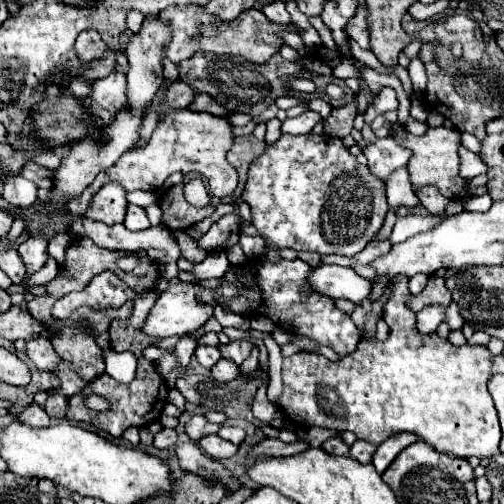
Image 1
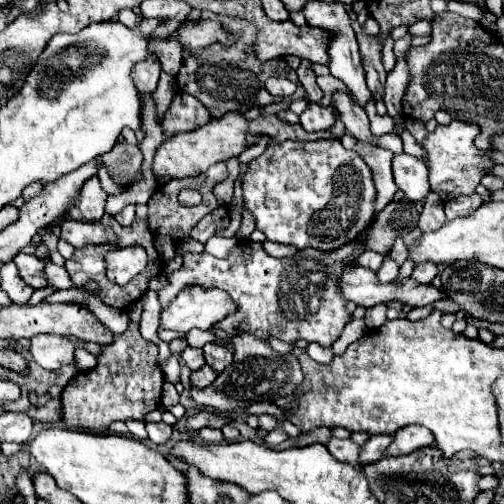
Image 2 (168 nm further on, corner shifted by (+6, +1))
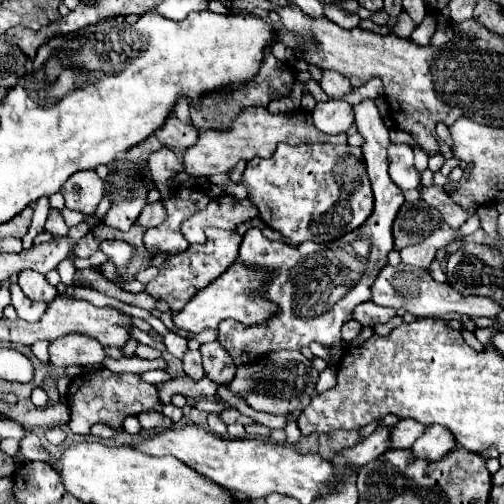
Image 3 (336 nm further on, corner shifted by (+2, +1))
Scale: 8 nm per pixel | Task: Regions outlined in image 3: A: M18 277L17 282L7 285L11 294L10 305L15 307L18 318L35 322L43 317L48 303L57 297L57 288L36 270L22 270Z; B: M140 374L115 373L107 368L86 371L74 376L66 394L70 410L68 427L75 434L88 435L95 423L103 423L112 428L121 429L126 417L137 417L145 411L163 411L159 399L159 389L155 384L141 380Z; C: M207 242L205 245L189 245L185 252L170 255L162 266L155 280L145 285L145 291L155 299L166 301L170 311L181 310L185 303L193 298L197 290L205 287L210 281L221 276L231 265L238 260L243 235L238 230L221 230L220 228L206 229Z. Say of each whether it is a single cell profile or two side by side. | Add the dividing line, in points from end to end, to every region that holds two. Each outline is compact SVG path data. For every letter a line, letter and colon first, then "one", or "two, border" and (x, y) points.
A: two, border (17, 281), (20, 289), (30, 299), (43, 300), (47, 303)
B: one
C: one

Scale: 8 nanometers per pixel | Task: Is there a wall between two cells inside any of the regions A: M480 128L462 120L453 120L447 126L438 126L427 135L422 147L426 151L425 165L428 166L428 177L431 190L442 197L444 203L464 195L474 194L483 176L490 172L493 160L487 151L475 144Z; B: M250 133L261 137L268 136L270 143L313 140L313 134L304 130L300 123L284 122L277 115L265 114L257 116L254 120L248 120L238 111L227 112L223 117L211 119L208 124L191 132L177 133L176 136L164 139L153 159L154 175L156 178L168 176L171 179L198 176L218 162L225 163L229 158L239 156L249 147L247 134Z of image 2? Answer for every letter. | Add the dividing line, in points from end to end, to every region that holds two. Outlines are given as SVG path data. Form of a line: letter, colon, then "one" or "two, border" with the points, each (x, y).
A: one
B: one

